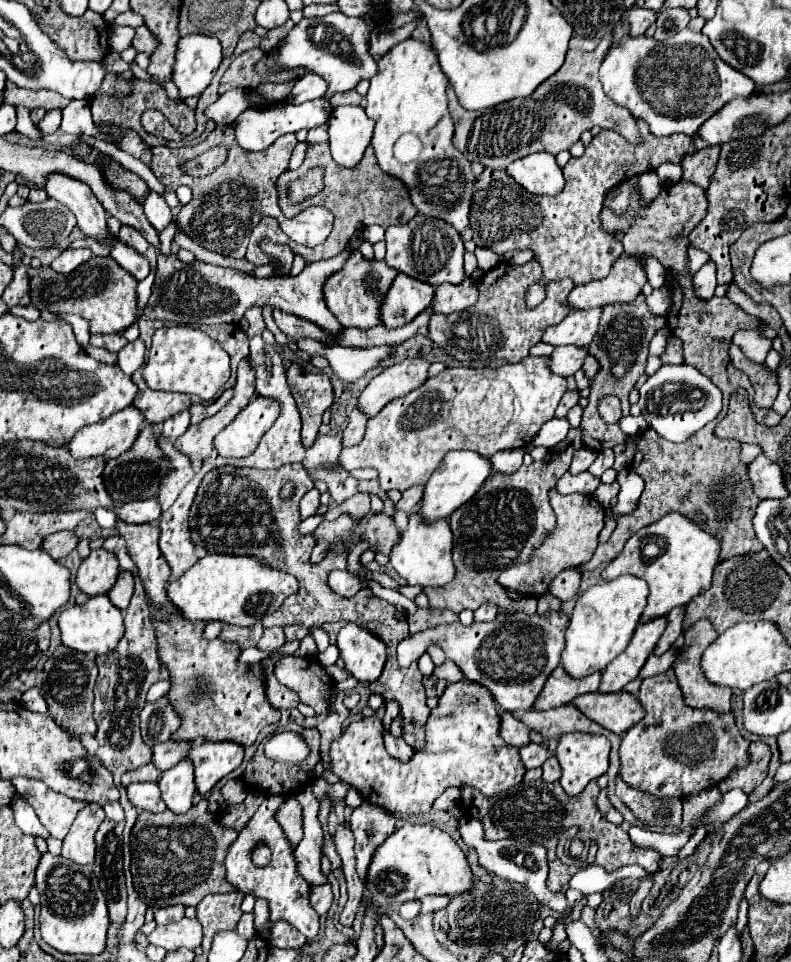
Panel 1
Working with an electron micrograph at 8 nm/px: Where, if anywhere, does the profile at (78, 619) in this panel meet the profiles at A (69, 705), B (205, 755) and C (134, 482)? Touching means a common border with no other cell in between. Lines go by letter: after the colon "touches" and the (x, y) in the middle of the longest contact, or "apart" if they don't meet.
A: touches (77, 650)
B: apart
C: apart

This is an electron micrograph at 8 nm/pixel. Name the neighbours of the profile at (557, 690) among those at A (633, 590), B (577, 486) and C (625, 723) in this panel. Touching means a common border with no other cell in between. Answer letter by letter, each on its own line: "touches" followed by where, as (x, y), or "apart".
A: touches (579, 677)
B: apart
C: touches (584, 693)

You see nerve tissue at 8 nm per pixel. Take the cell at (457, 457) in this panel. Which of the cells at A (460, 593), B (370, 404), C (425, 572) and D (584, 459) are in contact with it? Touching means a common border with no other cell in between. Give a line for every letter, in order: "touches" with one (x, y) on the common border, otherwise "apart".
A: touches (471, 497)
B: apart
C: touches (430, 521)
D: apart

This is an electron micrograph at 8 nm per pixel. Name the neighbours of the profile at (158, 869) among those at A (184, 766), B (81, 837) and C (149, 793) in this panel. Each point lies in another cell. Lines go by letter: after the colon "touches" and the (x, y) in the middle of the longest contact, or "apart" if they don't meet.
A: touches (181, 813)
B: apart
C: touches (152, 812)

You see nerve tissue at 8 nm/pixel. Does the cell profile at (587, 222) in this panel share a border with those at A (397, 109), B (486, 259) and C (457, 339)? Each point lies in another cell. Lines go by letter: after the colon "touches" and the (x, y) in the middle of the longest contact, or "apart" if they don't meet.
A: touches (470, 202)
B: touches (489, 249)
C: touches (544, 288)

